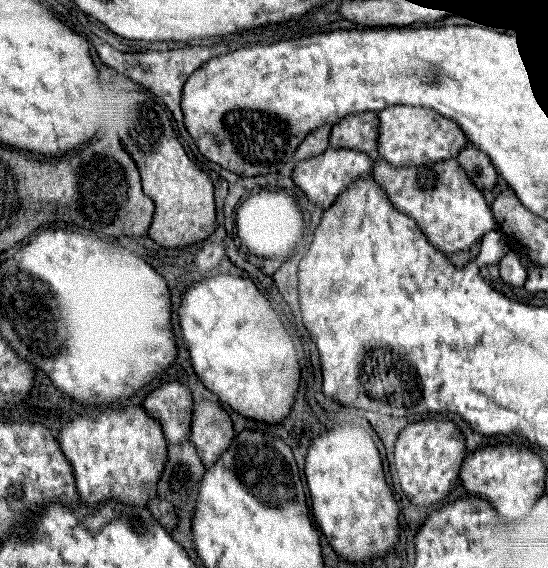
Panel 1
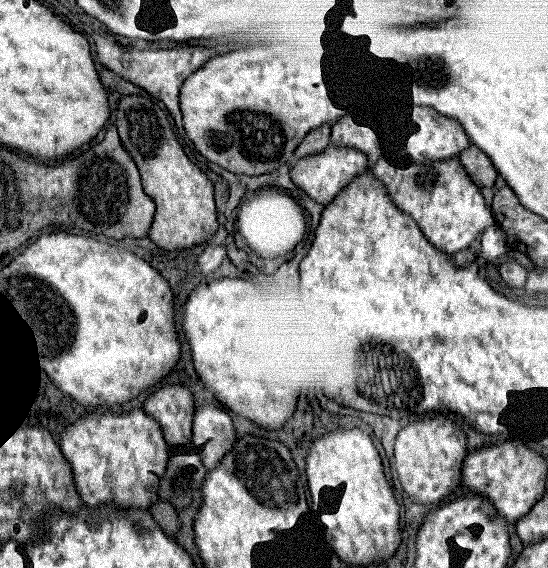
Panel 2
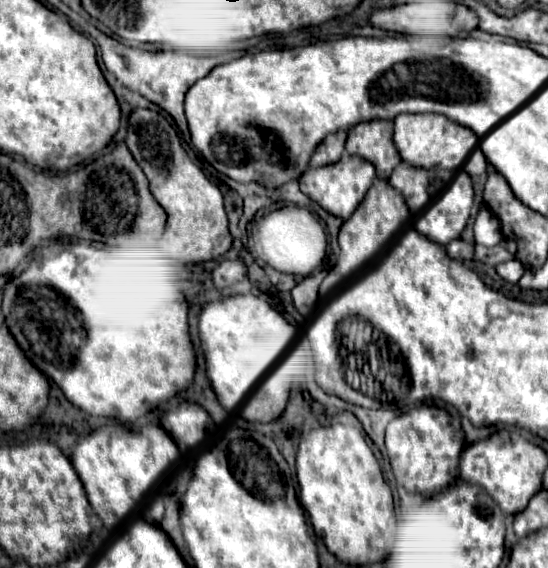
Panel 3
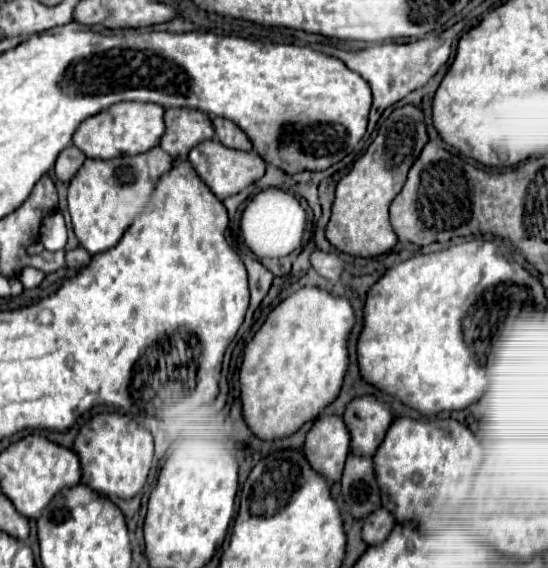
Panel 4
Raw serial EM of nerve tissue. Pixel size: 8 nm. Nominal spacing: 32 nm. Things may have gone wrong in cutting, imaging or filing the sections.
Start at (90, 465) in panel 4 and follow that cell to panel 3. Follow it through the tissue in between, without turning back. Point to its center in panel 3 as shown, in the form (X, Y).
(423, 447)

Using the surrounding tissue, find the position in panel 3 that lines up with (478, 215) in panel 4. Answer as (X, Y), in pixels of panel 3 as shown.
(75, 220)

